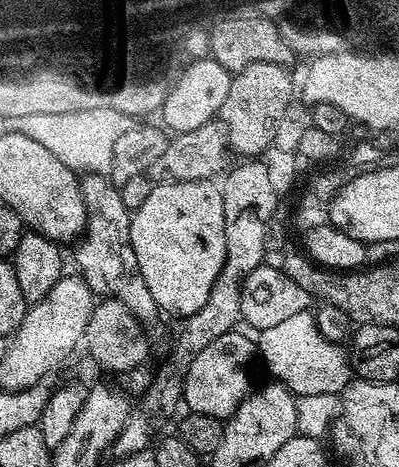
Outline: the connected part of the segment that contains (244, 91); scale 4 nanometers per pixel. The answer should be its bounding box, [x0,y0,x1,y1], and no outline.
[218,63,294,159]

